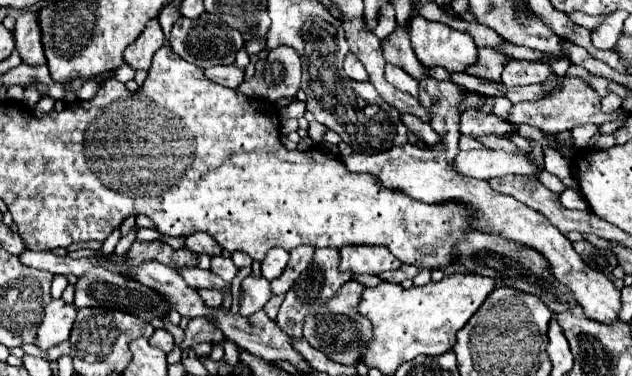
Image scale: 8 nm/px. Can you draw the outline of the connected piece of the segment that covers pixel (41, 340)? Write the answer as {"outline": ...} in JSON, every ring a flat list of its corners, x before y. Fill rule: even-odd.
{"outline":[[62,298,52,300,44,310,44,322,40,324,40,330,36,332,36,346,46,352,48,348,68,340,74,318,76,308,72,304,66,304]]}

